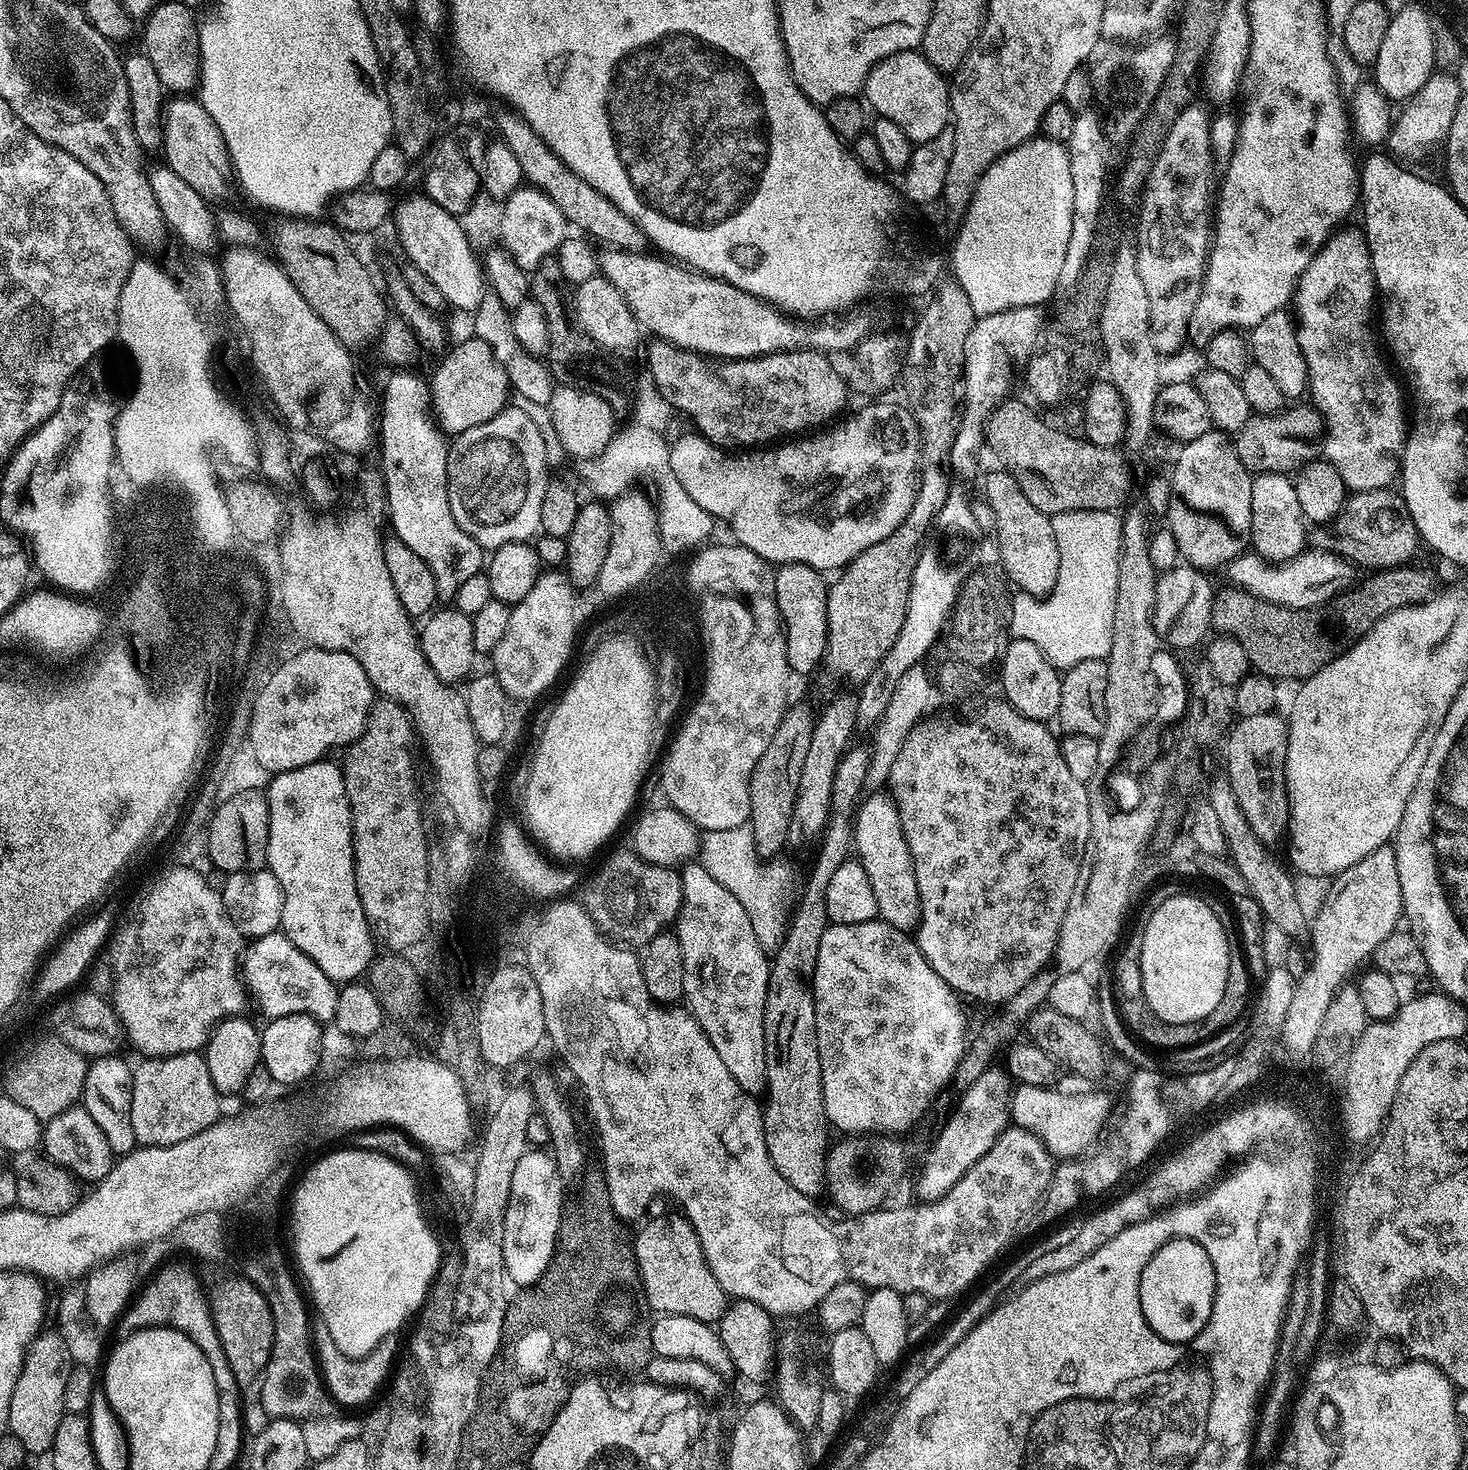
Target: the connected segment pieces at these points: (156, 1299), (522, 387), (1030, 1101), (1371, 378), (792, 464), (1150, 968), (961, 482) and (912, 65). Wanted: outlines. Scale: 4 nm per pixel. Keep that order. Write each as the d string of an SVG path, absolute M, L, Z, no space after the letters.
M165 1263L148 1281L153 1280L145 1288L143 1285L139 1289L138 1295L124 1309L124 1314L118 1321L118 1328L121 1328L121 1333L124 1334L139 1332L141 1328L153 1326L177 1328L179 1332L184 1332L189 1336L194 1346L198 1346L198 1350L208 1348L206 1356L216 1356L216 1360L212 1360L211 1364L220 1364L220 1352L223 1346L212 1320L210 1300L206 1295L206 1290L204 1294L204 1288L200 1285L200 1280L190 1265L172 1263Z
M487 286L484 288L472 319L474 319L475 337L490 346L491 353L494 354L495 361L502 366L513 393L529 399L530 402L547 407L555 388L551 372L539 357L531 356L515 337L511 311L493 288Z
M1019 1085L1012 1094L1010 1120L1017 1128L1025 1128L1034 1134L1046 1151L1051 1152L1056 1158L1079 1158L1091 1149L1096 1135L1104 1128L1108 1115L1112 1112L1112 1100L1104 1092L1059 1092L1059 1087L1043 1088L1042 1086Z
M1341 227L1329 236L1319 254L1297 280L1294 323L1298 346L1308 368L1306 388L1310 396L1312 392L1311 403L1320 413L1326 429L1322 440L1323 459L1329 460L1338 474L1342 474L1342 482L1353 493L1358 493L1387 489L1392 484L1391 480L1399 477L1410 416L1404 413L1404 392L1388 369L1389 361L1378 343L1377 329L1376 332L1372 329L1372 303L1377 303L1378 293L1368 243L1364 241L1364 233L1359 227L1348 227Z
M868 402L861 412L849 418L848 424L837 423L832 426L837 428L829 427L763 450L731 452L689 430L685 436L671 441L670 467L674 478L702 510L717 521L728 523L729 530L736 535L735 543L754 550L769 564L805 564L817 570L840 570L859 552L894 534L916 501L920 463L916 420L903 403L876 403L880 402Z
M1196 896L1166 897L1155 905L1148 925L1143 925L1141 948L1142 986L1149 1010L1160 1020L1171 1024L1185 1024L1206 1018L1214 1010L1216 1000L1220 1000L1220 988L1224 988L1224 975L1228 973L1228 950L1230 941L1224 933L1224 924L1216 917L1216 912L1204 900Z
M1043 304L1011 308L998 314L977 317L975 326L971 328L963 354L964 379L960 413L954 444L948 456L951 478L948 492L956 492L958 496L971 496L973 493L974 475L980 466L978 458L986 446L988 420L993 410L1007 399L1016 367L1023 367L1035 353L1034 348L1046 318L1045 311L1047 309Z
M923 51L899 52L882 58L868 71L862 96L867 107L871 111L873 108L879 119L898 125L902 134L912 140L913 145L930 142L930 138L938 138L938 134L942 134L942 130L949 127L949 81L932 66Z

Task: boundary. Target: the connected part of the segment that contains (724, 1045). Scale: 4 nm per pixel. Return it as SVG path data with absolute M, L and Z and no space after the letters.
M692 862L680 872L681 902L686 902L686 914L683 914L682 932L675 932L682 936L682 970L684 971L684 994L687 1011L692 1013L700 1029L710 1038L710 1046L718 1050L718 1058L722 1058L726 1070L734 1074L734 1082L742 1086L742 1090L749 1096L759 1097L765 1091L766 1078L766 1042L764 1041L764 1007L768 993L768 969L770 967L769 953L760 945L758 938L754 938L754 926L750 926L750 914L710 874L703 864Z

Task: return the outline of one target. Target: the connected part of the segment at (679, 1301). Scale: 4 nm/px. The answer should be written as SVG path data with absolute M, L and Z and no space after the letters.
M687 1216L654 1217L640 1233L635 1233L634 1247L642 1296L647 1307L651 1311L653 1308L653 1313L665 1316L686 1314L686 1318L698 1318L698 1322L710 1325L715 1325L724 1316L730 1297L722 1290L718 1278L714 1278Z

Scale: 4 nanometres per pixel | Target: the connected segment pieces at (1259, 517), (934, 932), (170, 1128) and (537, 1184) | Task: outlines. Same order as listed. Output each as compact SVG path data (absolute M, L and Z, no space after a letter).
M1266 472L1257 475L1252 481L1250 506L1252 507L1250 544L1255 555L1269 562L1285 562L1293 560L1295 556L1305 551L1306 521L1302 514L1302 506L1298 506L1296 485L1285 473Z
M997 698L989 702L985 708L980 708L977 712L969 714L965 720L959 720L956 716L936 716L937 714L929 715L927 718L914 725L910 730L910 734L906 738L906 742L902 742L902 746L898 750L898 758L894 758L894 766L890 766L890 774L886 781L887 791L890 793L891 800L895 804L896 814L900 819L902 834L906 840L908 852L912 855L912 865L914 866L914 874L918 882L918 894L920 895L920 915L918 917L918 929L920 933L915 933L914 939L919 944L922 954L926 958L926 962L930 962L930 966L938 974L938 978L942 978L942 982L946 982L955 990L961 997L969 996L972 1000L981 1000L984 1004L996 1004L992 1006L1003 1005L1004 1001L1009 1000L1011 996L1016 994L1018 990L1030 982L1030 978L1039 973L1047 964L1044 964L1053 959L1056 950L1056 939L1058 938L1058 930L1062 926L1062 918L1066 914L1066 906L1070 900L1070 890L1074 888L1074 882L1078 878L1078 870L1080 869L1080 859L1084 853L1086 846L1086 838L1090 834L1090 802L1088 801L1088 786L1082 782L1078 782L1078 778L1074 778L1074 774L1070 774L1070 766L1066 766L1066 758L1064 757L1064 749L1061 741L1056 740L1054 733L1048 729L1047 723L1039 720L1031 720L1026 718L1014 705L1008 703L1003 698Z
M200 1052L144 1058L139 1062L141 1064L135 1065L132 1074L132 1101L130 1102L130 1122L134 1122L137 1145L157 1148L177 1144L186 1138L194 1138L194 1134L206 1130L221 1119L222 1097L217 1092L214 1082L210 1082L210 1070Z
M530 1148L524 1152L522 1158L514 1166L513 1180L510 1181L510 1199L506 1206L506 1215L503 1219L503 1264L505 1277L518 1288L531 1287L538 1278L548 1269L556 1246L557 1233L561 1222L562 1208L566 1199L563 1173L555 1164L554 1157L540 1148Z

